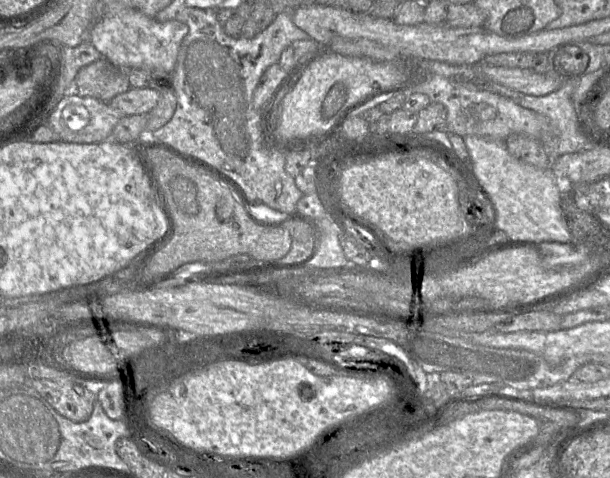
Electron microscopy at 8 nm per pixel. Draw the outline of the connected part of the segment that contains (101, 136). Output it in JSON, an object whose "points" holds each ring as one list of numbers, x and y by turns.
{"points":[[79,95,64,96,49,116,48,125,59,136,60,141,69,143,95,143,112,140,111,133,123,116,112,109,108,102]]}

